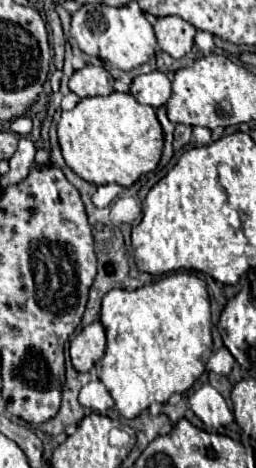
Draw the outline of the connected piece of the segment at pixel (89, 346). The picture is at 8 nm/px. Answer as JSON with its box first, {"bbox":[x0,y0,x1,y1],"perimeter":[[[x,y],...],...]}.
{"bbox":[71,321,105,373],"perimeter":[[[101,321],[83,327],[83,331],[71,341],[71,361],[73,367],[81,373],[91,371],[93,365],[103,357],[103,353],[105,353],[105,327],[101,325]]]}

